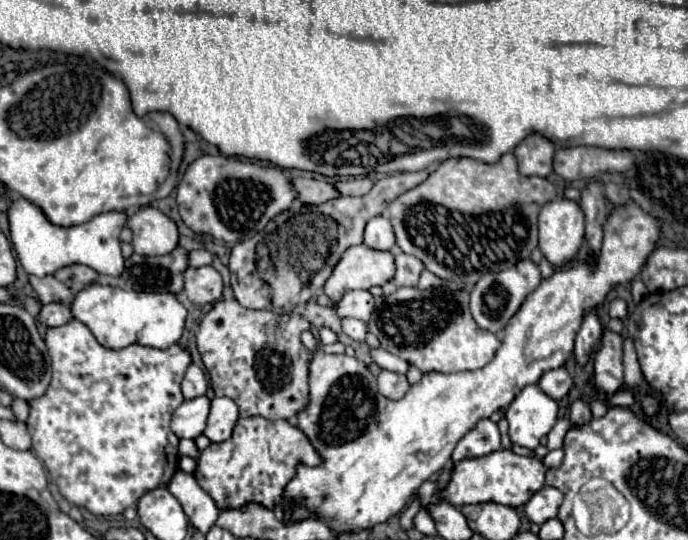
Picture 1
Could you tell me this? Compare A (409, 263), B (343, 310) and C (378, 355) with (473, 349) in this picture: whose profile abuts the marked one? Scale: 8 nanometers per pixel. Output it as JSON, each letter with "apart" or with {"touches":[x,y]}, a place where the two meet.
{"A":{"touches":[407,286]},"B":{"touches":[372,309]},"C":{"touches":[396,355]}}

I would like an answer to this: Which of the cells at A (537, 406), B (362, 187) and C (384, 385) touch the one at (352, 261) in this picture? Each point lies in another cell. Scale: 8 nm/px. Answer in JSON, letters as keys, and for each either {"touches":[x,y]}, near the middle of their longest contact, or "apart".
{"A":"apart","B":"apart","C":"apart"}

